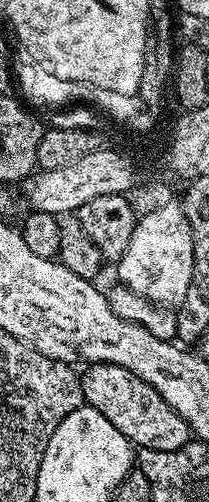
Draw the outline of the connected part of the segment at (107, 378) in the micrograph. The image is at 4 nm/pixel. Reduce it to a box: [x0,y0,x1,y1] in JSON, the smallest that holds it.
[79,362,182,449]

